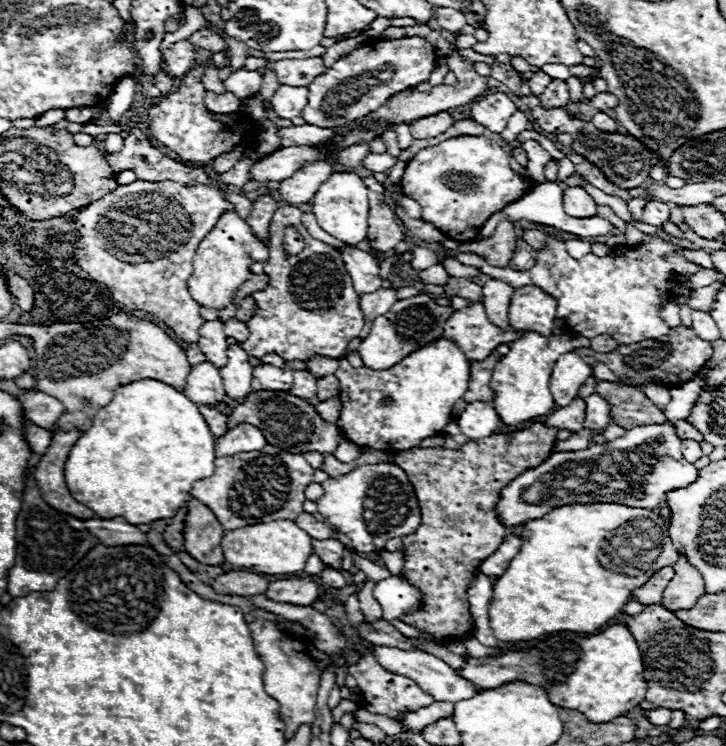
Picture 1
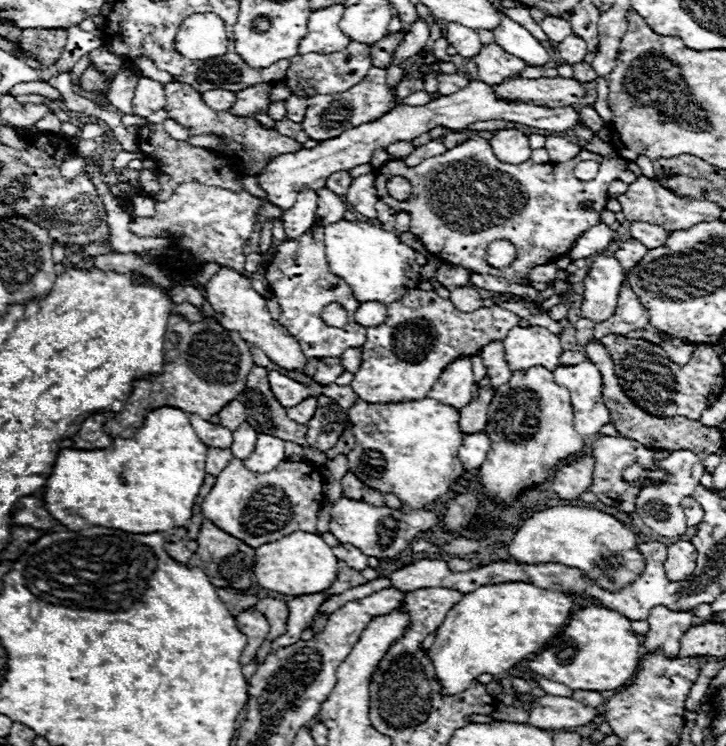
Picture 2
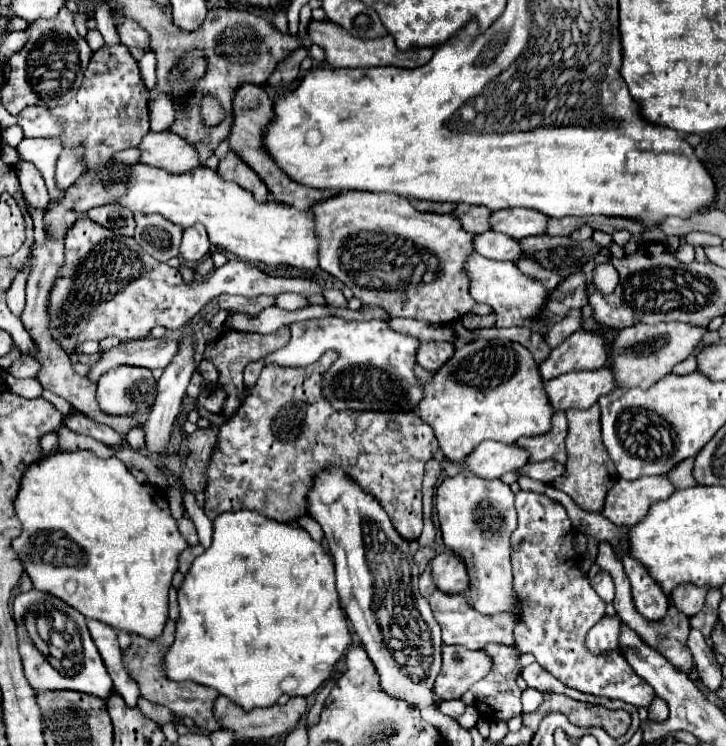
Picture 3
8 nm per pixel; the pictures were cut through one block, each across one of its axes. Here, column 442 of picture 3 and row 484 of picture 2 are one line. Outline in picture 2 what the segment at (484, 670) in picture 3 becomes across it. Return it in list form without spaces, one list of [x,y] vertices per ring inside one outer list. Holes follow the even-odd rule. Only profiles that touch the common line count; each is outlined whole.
[[[676,450],[676,452],[672,452],[668,458],[660,460],[660,462],[656,464],[656,468],[668,470],[668,472],[670,472],[670,478],[668,478],[668,482],[648,484],[648,486],[642,488],[640,496],[636,498],[636,514],[638,514],[638,516],[642,518],[642,522],[644,522],[646,526],[650,526],[656,534],[666,536],[666,538],[676,538],[676,536],[686,534],[686,528],[688,528],[688,526],[686,526],[686,516],[684,516],[682,508],[680,508],[680,500],[686,498],[686,496],[690,496],[690,494],[694,492],[694,488],[700,484],[700,478],[702,478],[702,474],[704,474],[706,470],[704,470],[704,466],[702,466],[702,460],[700,460],[694,452],[690,452],[690,450]],[[652,502],[656,502],[656,506],[660,508],[660,510],[656,510],[656,514],[648,514],[648,510],[646,510]]]

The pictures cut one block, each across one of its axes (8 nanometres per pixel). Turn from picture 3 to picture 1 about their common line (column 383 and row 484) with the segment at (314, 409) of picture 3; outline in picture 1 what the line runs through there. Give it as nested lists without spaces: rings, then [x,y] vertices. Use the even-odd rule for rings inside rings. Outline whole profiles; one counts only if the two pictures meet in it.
[[[534,422],[510,434],[492,434],[484,440],[468,440],[458,450],[412,448],[394,454],[394,462],[408,474],[420,500],[424,524],[412,536],[404,536],[402,576],[424,592],[428,608],[402,620],[436,640],[464,640],[474,632],[468,610],[468,588],[484,558],[488,558],[508,534],[494,512],[500,488],[514,480],[522,470],[544,462],[556,444],[556,428]]]

